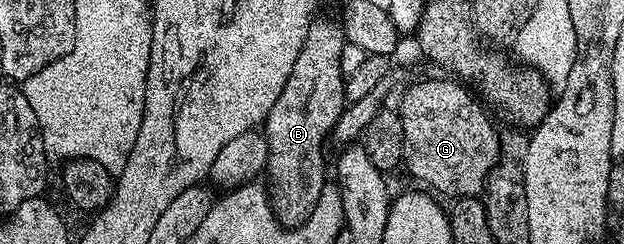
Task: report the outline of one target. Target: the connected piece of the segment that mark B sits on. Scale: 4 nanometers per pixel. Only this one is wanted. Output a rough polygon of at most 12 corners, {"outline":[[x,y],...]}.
{"outline":[[313,18],[270,108],[266,178],[291,228],[326,185],[344,27]]}

